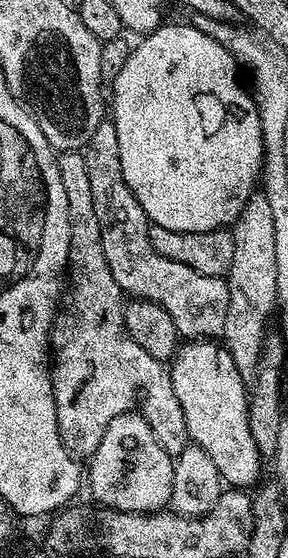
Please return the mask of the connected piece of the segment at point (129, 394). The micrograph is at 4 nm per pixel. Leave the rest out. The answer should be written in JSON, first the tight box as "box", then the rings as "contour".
{"box":[50,150,190,462],"contour":[[[80,150],[60,152],[56,165],[62,174],[62,190],[66,190],[66,210],[70,214],[66,283],[62,288],[50,333],[50,348],[54,353],[50,360],[52,393],[62,446],[76,461],[87,462],[91,460],[98,442],[102,442],[102,434],[109,422],[123,412],[137,411],[148,423],[150,430],[154,430],[158,446],[162,446],[168,456],[175,458],[190,443],[186,414],[182,414],[182,402],[178,402],[178,394],[174,394],[171,371],[161,361],[150,358],[150,354],[146,354],[146,350],[142,350],[142,346],[130,338],[124,325],[126,296],[120,291],[118,282],[114,282],[114,274],[110,274],[110,262],[106,262],[106,250],[102,250],[102,226],[98,226],[98,213],[94,210],[94,197],[90,194],[90,178],[86,175],[84,153]]]}

